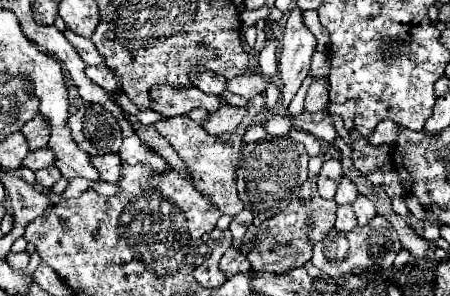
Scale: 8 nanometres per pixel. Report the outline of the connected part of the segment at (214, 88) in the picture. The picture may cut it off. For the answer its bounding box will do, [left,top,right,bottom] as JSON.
[192,70,226,96]

